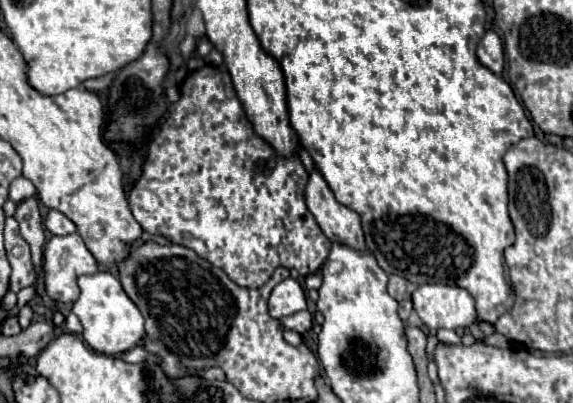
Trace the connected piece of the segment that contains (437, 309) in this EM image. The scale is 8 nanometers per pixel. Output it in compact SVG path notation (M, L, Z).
M424 284L412 294L412 302L430 330L468 328L476 322L474 298L460 286Z

